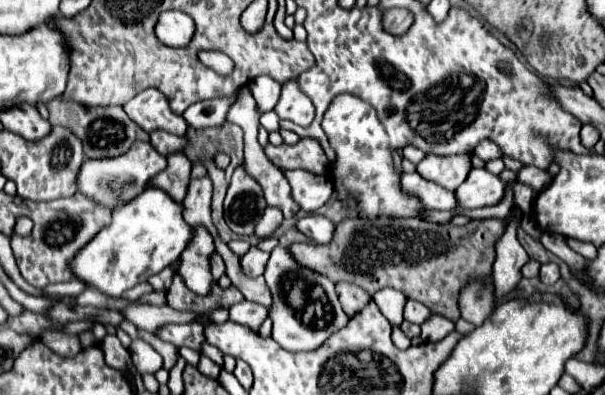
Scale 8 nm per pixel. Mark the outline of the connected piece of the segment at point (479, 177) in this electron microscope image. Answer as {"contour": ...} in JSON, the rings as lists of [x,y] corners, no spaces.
{"contour":[[[471,169],[467,179],[455,191],[459,205],[467,209],[491,207],[497,205],[505,197],[507,183],[487,169]]]}

